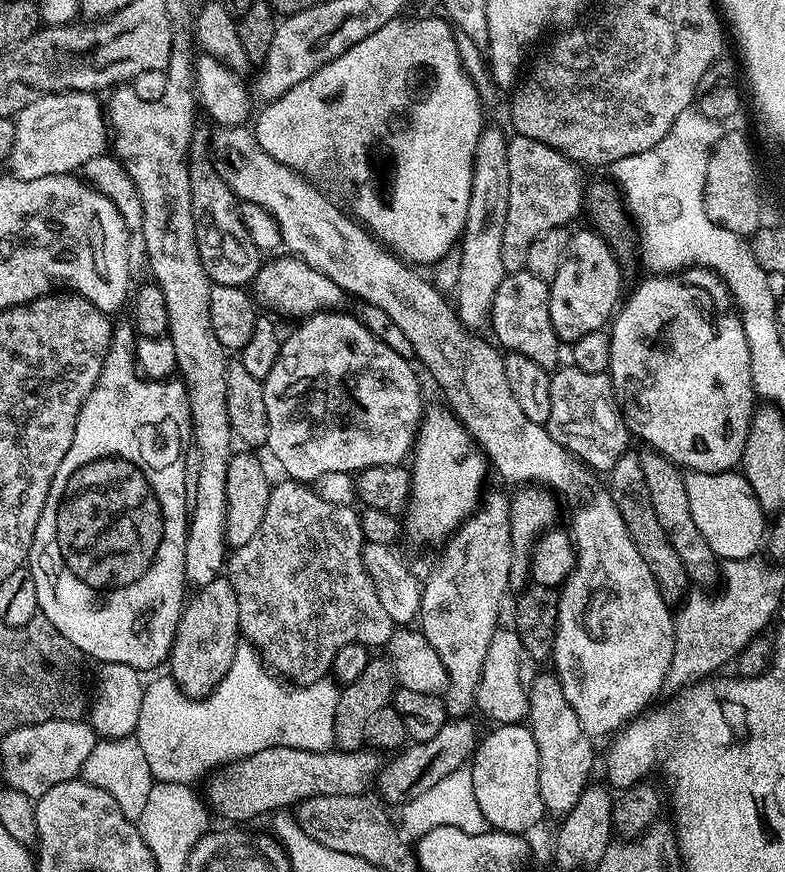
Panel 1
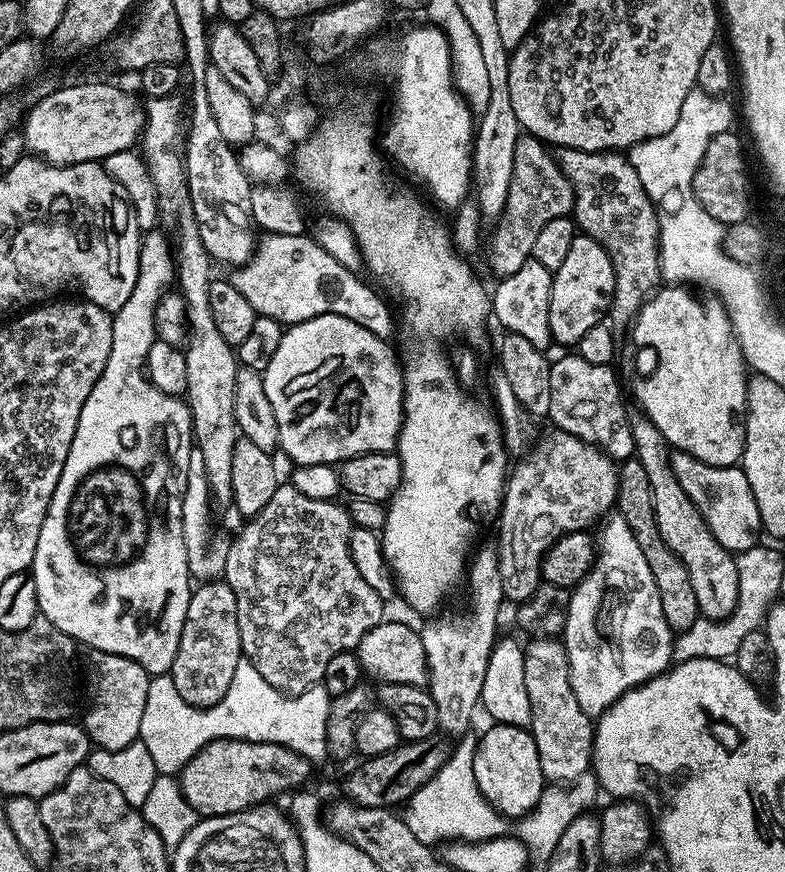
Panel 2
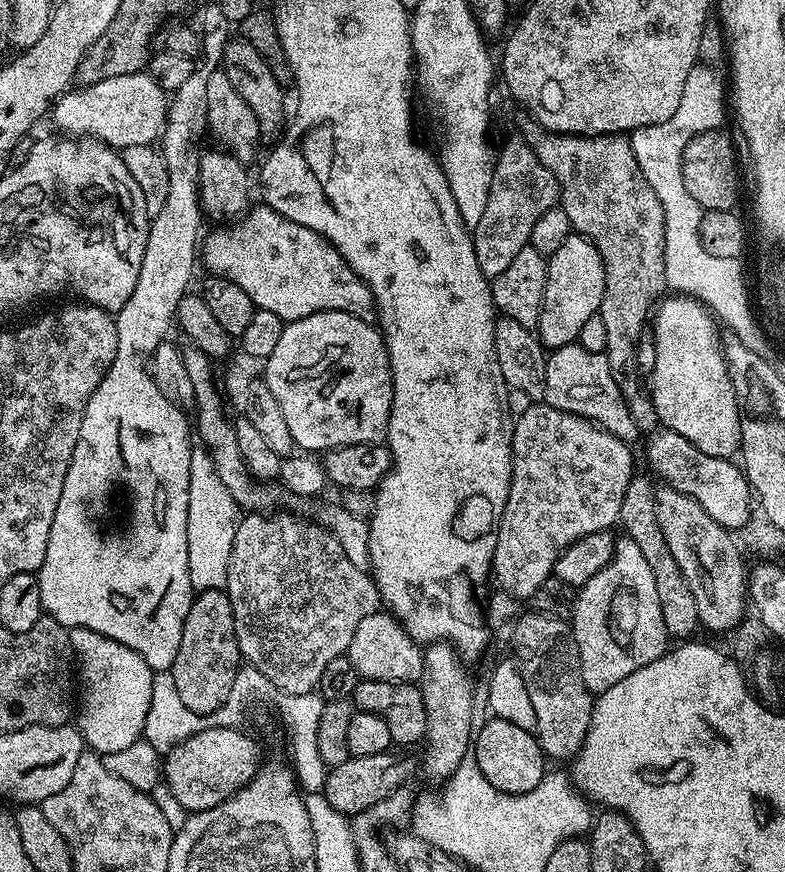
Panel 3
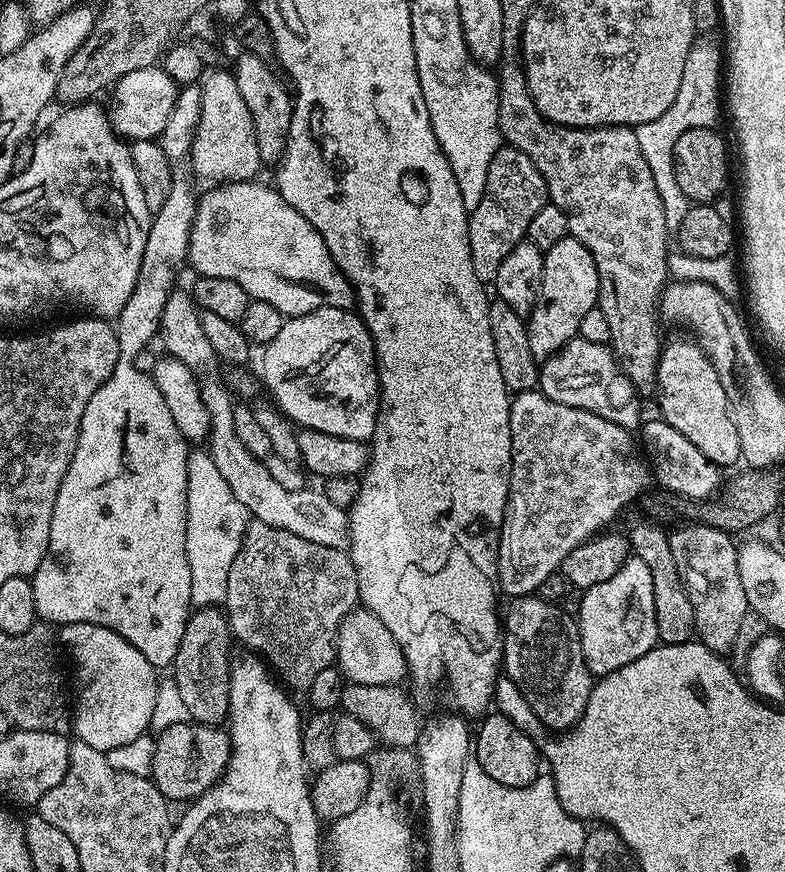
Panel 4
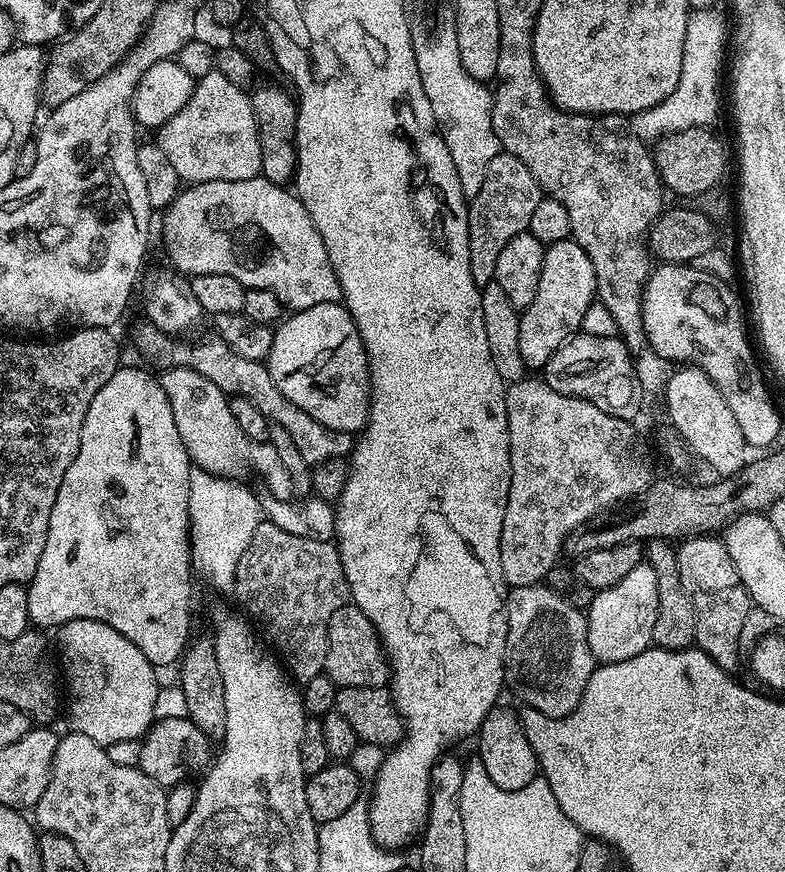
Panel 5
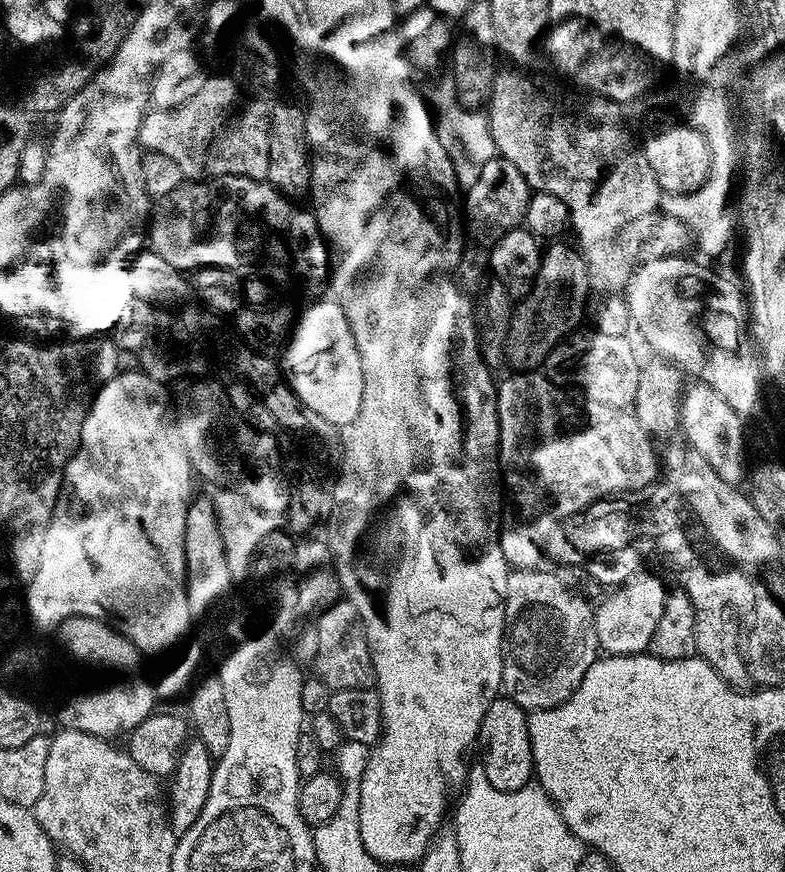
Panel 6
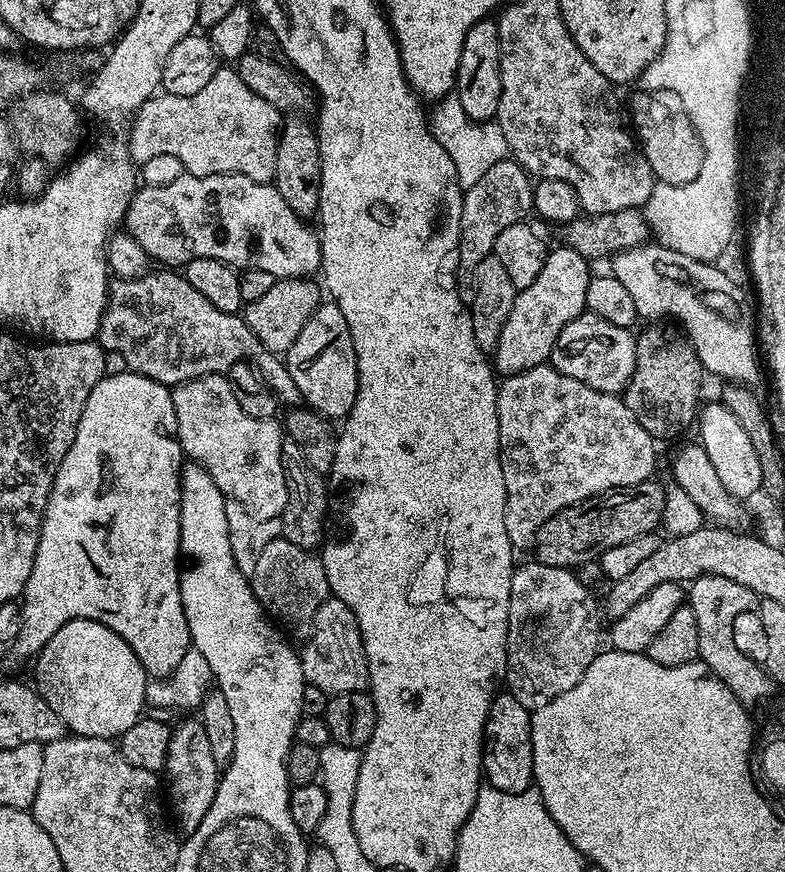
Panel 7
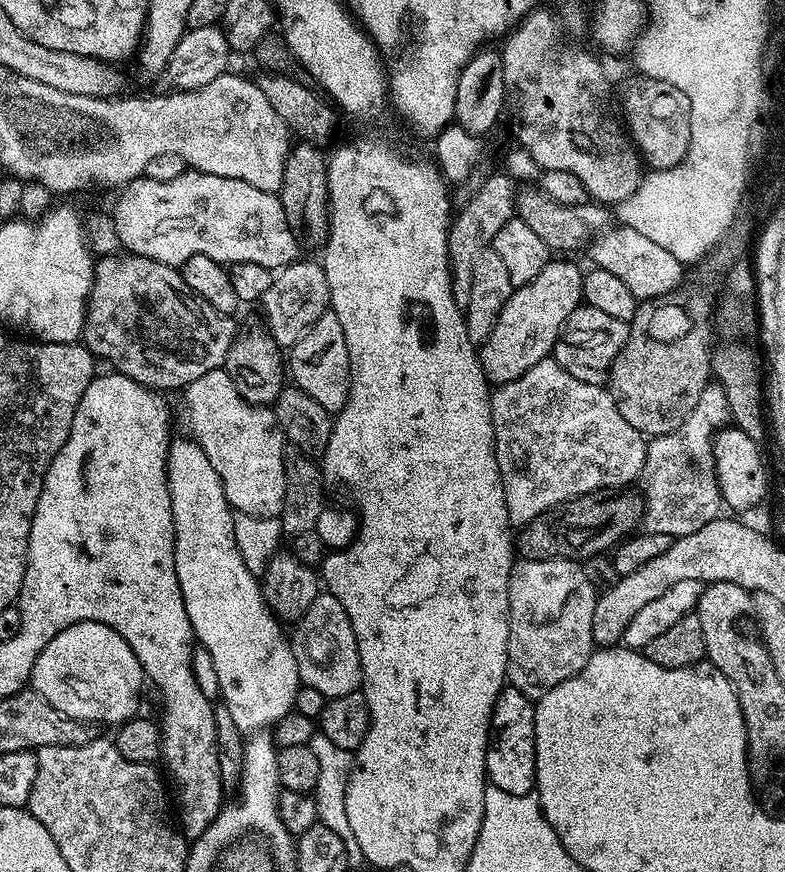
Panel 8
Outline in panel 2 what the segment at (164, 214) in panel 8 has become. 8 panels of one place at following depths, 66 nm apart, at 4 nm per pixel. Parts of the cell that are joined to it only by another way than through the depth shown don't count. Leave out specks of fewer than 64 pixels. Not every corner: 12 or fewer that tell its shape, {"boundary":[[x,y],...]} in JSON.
{"boundary":[[261,235],[234,282],[281,326],[329,312],[391,341],[388,304],[311,235]]}

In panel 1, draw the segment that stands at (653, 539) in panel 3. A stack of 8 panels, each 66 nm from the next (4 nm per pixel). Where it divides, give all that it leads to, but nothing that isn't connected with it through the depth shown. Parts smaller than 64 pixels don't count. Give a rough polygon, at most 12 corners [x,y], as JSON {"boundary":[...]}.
{"boundary":[[640,452],[606,473],[638,554],[669,606],[690,577],[650,502]]}

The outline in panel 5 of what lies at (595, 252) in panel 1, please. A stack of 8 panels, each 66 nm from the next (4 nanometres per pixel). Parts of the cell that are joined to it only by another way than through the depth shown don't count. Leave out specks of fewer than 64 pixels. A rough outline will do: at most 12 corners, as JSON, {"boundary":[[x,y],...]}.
{"boundary":[[547,245],[534,302],[520,312],[525,369],[580,332],[596,299],[586,250]]}

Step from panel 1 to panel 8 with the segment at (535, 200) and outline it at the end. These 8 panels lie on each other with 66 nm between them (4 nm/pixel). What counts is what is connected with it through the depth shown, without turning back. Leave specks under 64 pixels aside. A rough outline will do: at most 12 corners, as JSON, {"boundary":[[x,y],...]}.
{"boundary":[[488,176],[448,231],[454,302],[474,262],[516,216],[517,181]]}

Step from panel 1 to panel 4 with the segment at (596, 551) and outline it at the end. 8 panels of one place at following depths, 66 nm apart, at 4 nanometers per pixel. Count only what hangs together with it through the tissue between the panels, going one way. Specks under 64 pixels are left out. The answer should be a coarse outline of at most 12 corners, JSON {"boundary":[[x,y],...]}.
{"boundary":[[642,558],[583,589],[582,658],[593,677],[658,643]]}

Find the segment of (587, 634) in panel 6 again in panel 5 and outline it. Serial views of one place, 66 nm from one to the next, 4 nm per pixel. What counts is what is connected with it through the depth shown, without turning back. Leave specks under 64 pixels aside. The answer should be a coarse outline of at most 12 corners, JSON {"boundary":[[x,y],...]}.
{"boundary":[[541,582],[506,596],[504,675],[550,718],[598,661],[588,617]]}

